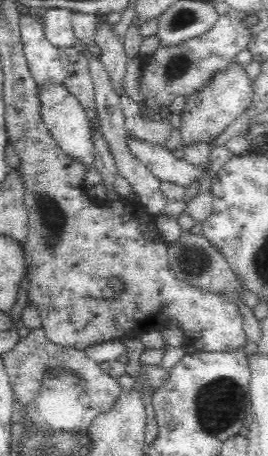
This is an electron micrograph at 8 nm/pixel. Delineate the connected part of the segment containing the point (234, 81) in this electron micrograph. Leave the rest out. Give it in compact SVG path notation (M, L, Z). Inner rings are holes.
M232 62L228 68L214 73L214 78L202 92L188 95L185 98L185 111L181 114L181 127L179 128L184 147L198 142L210 144L216 134L220 134L233 120L236 120L250 103L251 82L246 75L245 68Z

